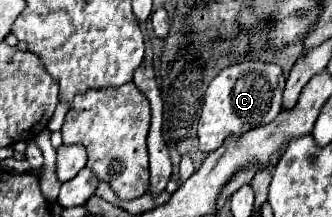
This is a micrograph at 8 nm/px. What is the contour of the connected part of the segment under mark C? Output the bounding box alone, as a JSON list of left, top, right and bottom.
[198,61,284,153]

